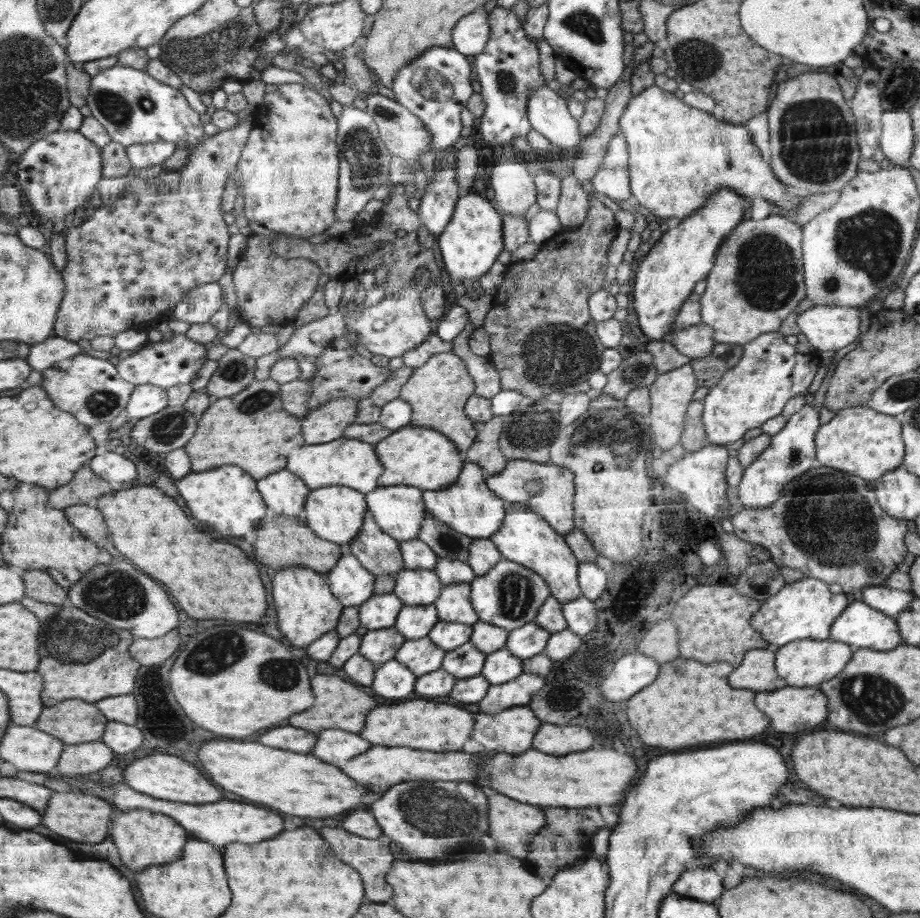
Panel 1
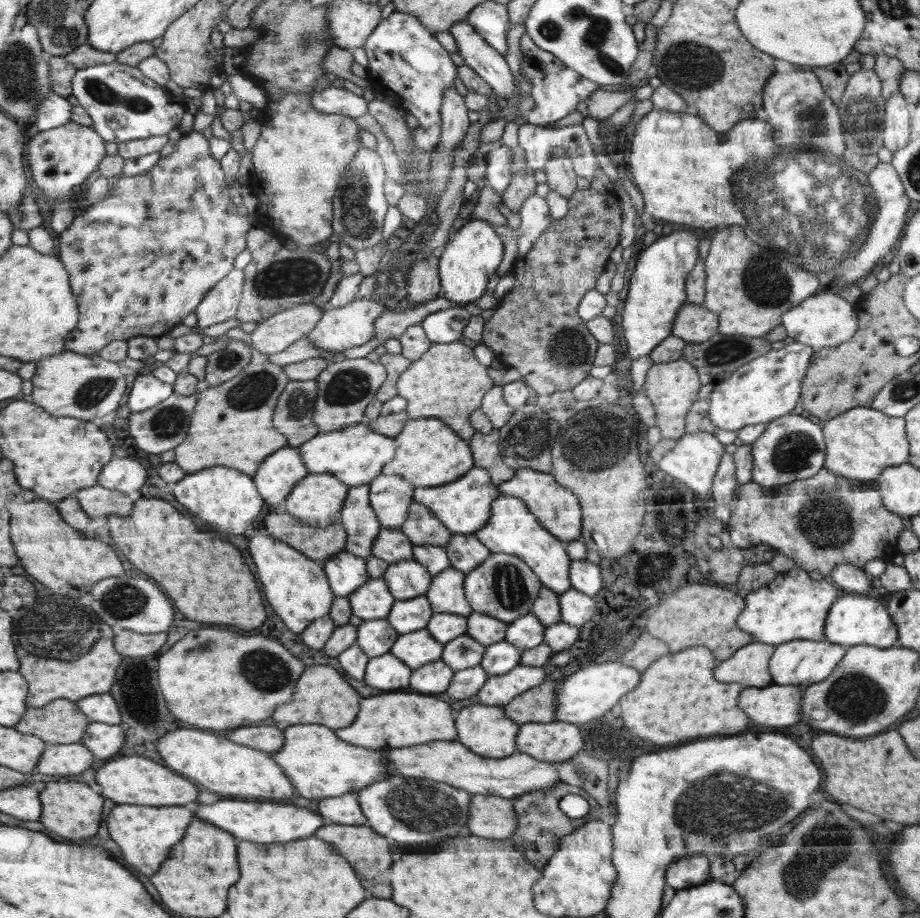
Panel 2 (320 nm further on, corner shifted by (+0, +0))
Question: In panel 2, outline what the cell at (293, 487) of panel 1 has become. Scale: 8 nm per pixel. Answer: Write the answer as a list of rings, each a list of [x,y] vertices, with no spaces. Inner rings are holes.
[[[288,446],[277,450],[270,457],[266,457],[257,473],[254,474],[254,478],[258,478],[256,480],[256,484],[258,484],[257,491],[260,492],[262,498],[266,499],[269,509],[275,512],[276,506],[284,504],[286,498],[309,473],[299,447]]]

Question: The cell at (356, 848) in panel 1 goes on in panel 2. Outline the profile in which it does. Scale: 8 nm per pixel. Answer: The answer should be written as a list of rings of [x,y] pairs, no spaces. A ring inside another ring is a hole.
[[[330,824],[322,830],[318,830],[318,834],[314,834],[326,842],[332,842],[334,846],[338,846],[338,852],[344,858],[350,858],[350,862],[354,862],[354,870],[358,870],[358,878],[362,878],[362,886],[366,886],[366,890],[370,890],[372,896],[378,898],[390,898],[392,896],[392,888],[384,878],[384,872],[392,866],[390,860],[390,848],[384,835],[377,834],[367,824],[342,826],[342,824]]]

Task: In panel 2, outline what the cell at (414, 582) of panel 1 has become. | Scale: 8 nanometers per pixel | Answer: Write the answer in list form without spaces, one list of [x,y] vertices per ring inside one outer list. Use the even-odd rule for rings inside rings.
[[[413,558],[389,565],[381,576],[397,601],[421,597],[433,582],[433,575]]]

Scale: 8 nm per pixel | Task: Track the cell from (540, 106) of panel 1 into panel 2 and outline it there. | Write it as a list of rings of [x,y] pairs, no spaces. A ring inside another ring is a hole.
[[[464,21],[458,22],[457,25],[454,25],[448,31],[456,37],[457,52],[464,58],[464,64],[472,68],[478,76],[481,76],[498,96],[502,96],[503,98],[506,98],[506,100],[508,100],[512,94],[518,96],[518,92],[514,91],[514,76],[512,75],[512,71],[510,71],[510,67],[508,67],[508,63],[506,63],[504,56],[497,50],[494,50],[494,47],[490,46],[489,43],[474,30],[474,27]]]

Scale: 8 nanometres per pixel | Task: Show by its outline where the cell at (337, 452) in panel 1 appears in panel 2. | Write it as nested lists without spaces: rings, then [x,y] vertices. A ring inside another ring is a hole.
[[[356,424],[346,428],[318,433],[299,446],[302,458],[310,473],[326,473],[341,479],[349,488],[369,485],[382,475],[382,467],[394,458],[394,437],[378,434],[368,425]]]

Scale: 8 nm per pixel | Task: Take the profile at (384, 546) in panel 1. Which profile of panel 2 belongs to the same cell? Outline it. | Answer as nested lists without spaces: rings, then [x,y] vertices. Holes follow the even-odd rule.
[[[368,485],[350,490],[350,502],[346,502],[346,510],[341,511],[339,522],[349,531],[348,550],[368,560],[371,546],[382,527],[370,504]]]

